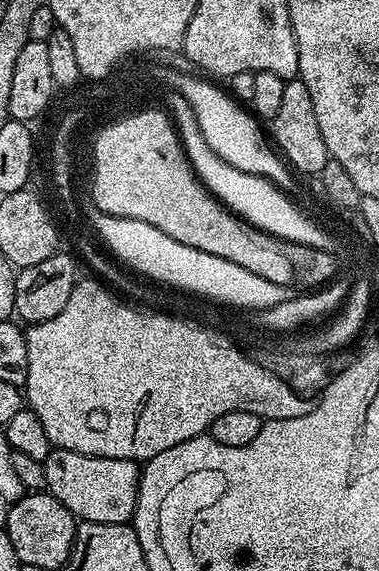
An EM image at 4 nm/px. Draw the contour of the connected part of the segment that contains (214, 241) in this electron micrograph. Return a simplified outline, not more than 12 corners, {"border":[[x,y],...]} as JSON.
{"border":[[164,110],[107,130],[90,198],[273,284],[276,239],[192,182]]}

